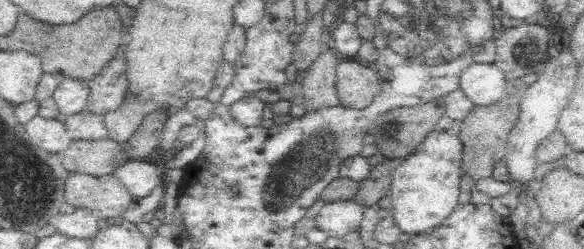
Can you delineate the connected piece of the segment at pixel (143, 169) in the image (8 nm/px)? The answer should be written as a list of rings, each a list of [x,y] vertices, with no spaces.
[[[129,158],[113,174],[125,185],[133,200],[138,200],[149,196],[159,186],[159,173],[160,167]]]

